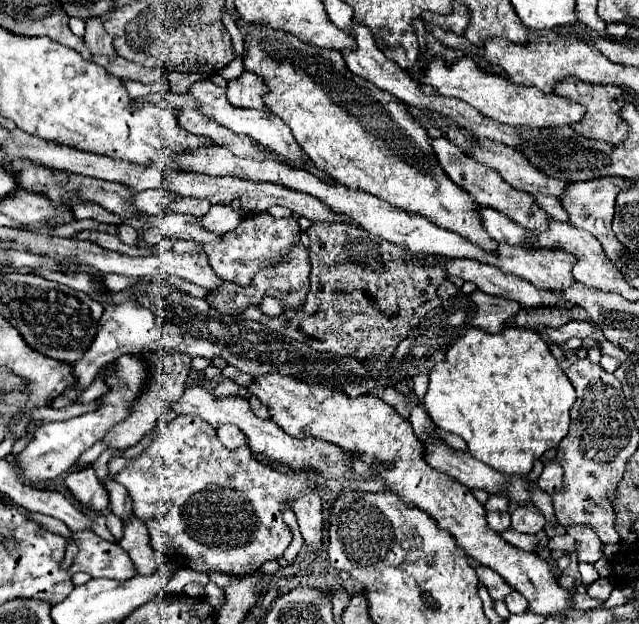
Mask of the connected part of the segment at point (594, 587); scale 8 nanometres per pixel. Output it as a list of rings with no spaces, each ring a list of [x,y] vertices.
[[[598,578],[596,582],[592,582],[592,584],[588,586],[588,594],[590,594],[592,598],[606,600],[606,598],[610,596],[612,588],[614,588],[614,582],[612,582],[612,578]]]

